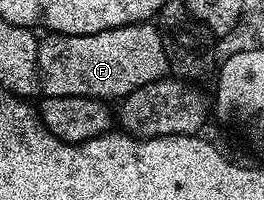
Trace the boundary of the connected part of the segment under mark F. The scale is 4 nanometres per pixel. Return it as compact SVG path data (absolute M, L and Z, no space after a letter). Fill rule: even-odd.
M151 22L131 23L89 35L49 34L39 40L40 91L45 96L123 100L134 89L165 78L168 51L161 32Z

